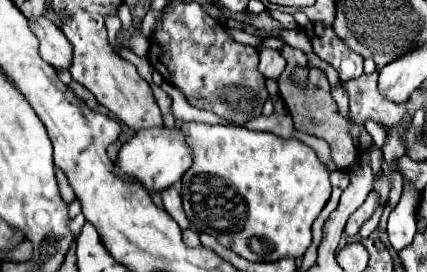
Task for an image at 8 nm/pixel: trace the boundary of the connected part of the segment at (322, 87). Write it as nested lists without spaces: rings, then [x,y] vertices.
[[[285,45],[281,49],[283,57],[285,57],[286,67],[285,71],[281,73],[281,77],[278,78],[278,88],[281,97],[285,99],[287,107],[289,107],[289,113],[293,117],[293,123],[295,123],[295,129],[297,131],[303,131],[303,133],[309,133],[309,135],[315,135],[319,139],[325,139],[331,147],[331,153],[333,153],[333,161],[337,165],[337,169],[349,169],[357,155],[359,155],[359,149],[353,145],[353,139],[349,137],[349,123],[339,115],[337,111],[337,103],[335,99],[331,97],[331,89],[329,89],[329,81],[327,81],[327,75],[319,69],[319,67],[311,67],[309,69],[309,81],[307,81],[307,89],[299,89],[295,87],[291,81],[289,81],[289,75],[293,71],[295,65],[307,65],[309,59],[303,51],[299,49],[293,49],[289,45]]]

